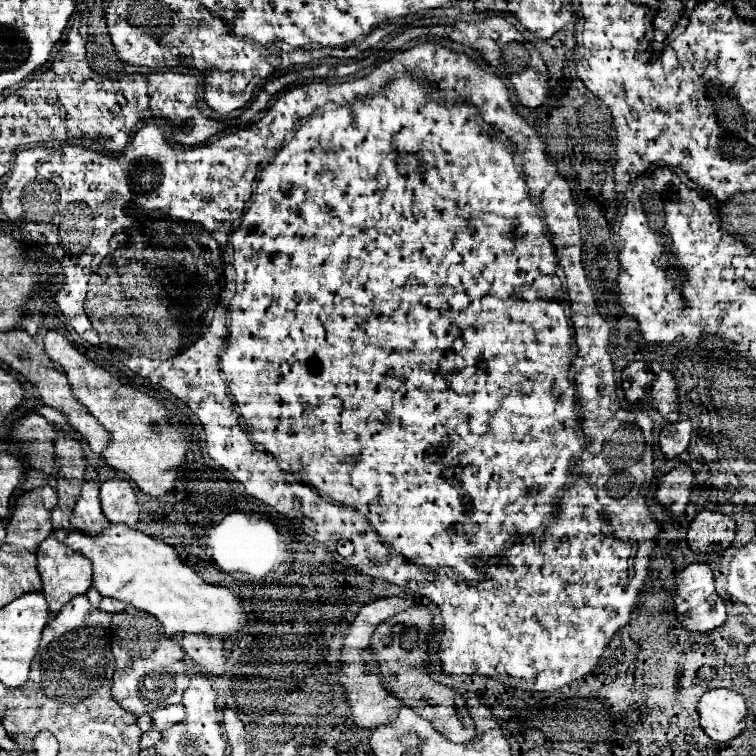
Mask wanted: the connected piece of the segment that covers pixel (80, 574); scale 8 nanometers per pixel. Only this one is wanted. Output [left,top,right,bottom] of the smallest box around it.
[36,538,92,614]

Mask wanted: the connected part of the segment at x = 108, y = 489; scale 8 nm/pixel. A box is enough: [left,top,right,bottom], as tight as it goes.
[100,480,140,528]

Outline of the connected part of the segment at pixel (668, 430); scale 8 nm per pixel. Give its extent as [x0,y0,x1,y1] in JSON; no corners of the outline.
[660,418,692,458]

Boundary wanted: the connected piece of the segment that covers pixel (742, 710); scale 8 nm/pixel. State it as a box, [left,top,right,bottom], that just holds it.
[698,688,748,742]

